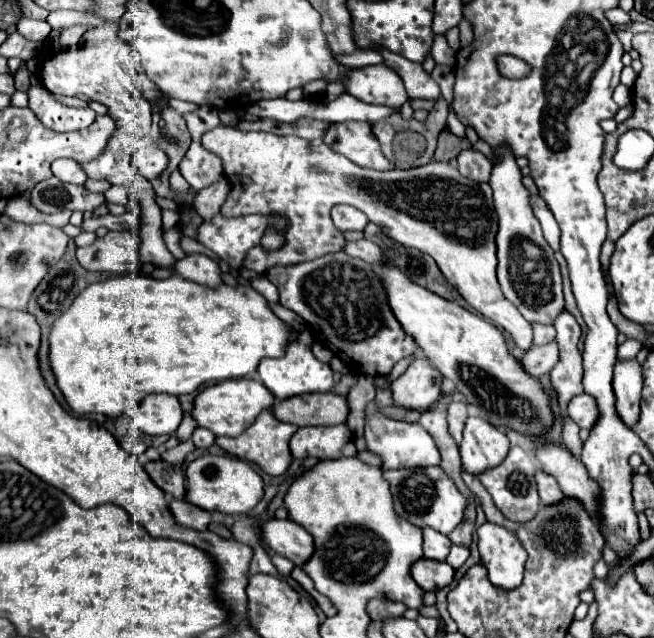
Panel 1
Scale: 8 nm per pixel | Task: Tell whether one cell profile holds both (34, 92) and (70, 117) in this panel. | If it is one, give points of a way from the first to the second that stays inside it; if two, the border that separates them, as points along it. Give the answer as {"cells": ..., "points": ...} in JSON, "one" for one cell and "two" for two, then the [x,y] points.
{"cells":"one","points":[[47,101]]}

